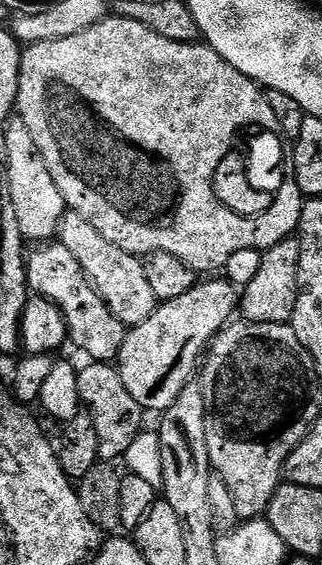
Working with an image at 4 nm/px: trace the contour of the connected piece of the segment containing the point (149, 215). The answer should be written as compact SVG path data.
M121 16L101 18L96 24L82 32L76 32L74 36L36 42L23 49L16 114L24 120L24 124L28 124L28 132L32 132L32 140L36 140L36 148L40 156L44 156L44 164L48 164L48 172L52 172L52 180L56 180L56 188L60 188L60 196L64 196L67 207L84 216L84 220L88 220L88 224L92 224L92 228L96 228L96 232L100 232L104 240L116 244L116 248L124 248L124 252L139 256L153 250L169 252L179 260L184 260L184 264L188 264L188 268L195 272L222 272L225 271L228 256L232 256L232 252L265 252L276 248L276 244L280 244L284 239L297 235L304 196L300 192L300 184L296 184L292 176L284 178L282 186L274 195L272 206L259 215L238 215L226 208L214 195L213 174L217 165L228 156L235 145L233 142L238 130L244 129L245 126L256 126L254 128L259 131L277 131L278 125L276 115L266 99L266 90L248 76L244 76L244 72L232 68L232 64L228 64L228 60L221 58L210 46L198 42L168 40L168 36L160 36L160 32L152 32L152 28L144 28L144 24L136 24L136 20Z

